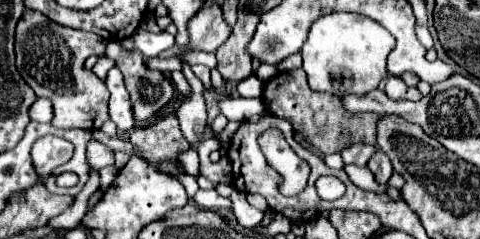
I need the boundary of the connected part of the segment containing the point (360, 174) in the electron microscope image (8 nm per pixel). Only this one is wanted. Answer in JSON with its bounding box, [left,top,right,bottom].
[344,166,386,192]

